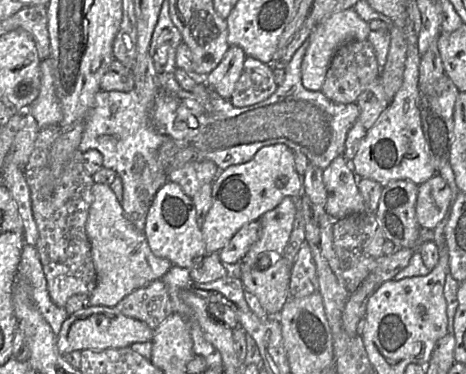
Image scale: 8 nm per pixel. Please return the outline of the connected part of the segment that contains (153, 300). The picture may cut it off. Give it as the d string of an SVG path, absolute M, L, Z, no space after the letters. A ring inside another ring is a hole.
M162 279L133 291L115 308L124 316L146 323L152 330L173 314L167 285Z

